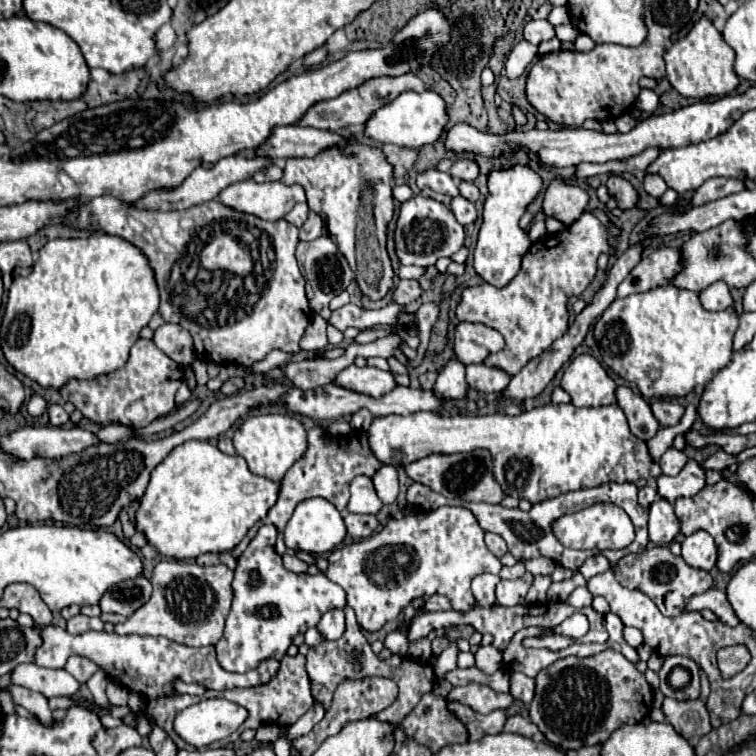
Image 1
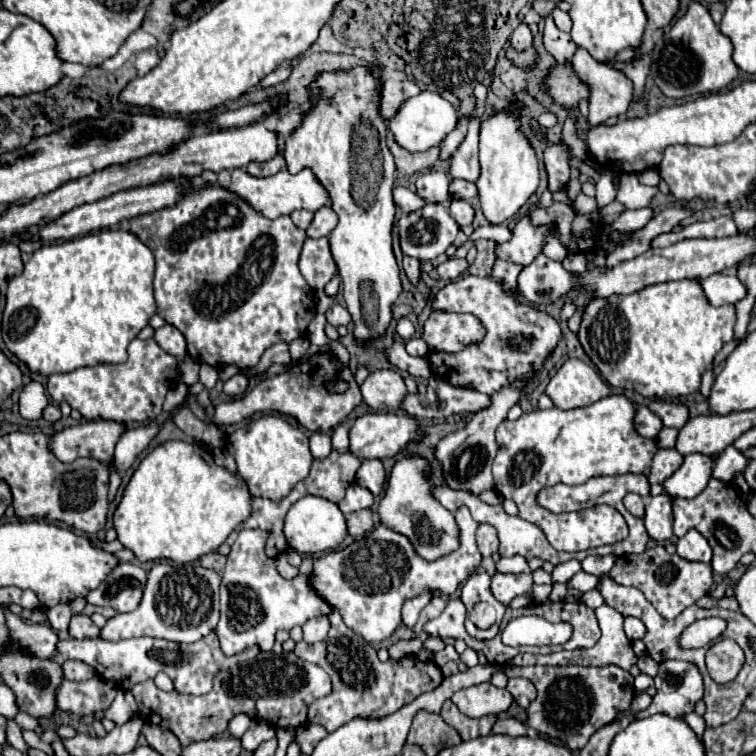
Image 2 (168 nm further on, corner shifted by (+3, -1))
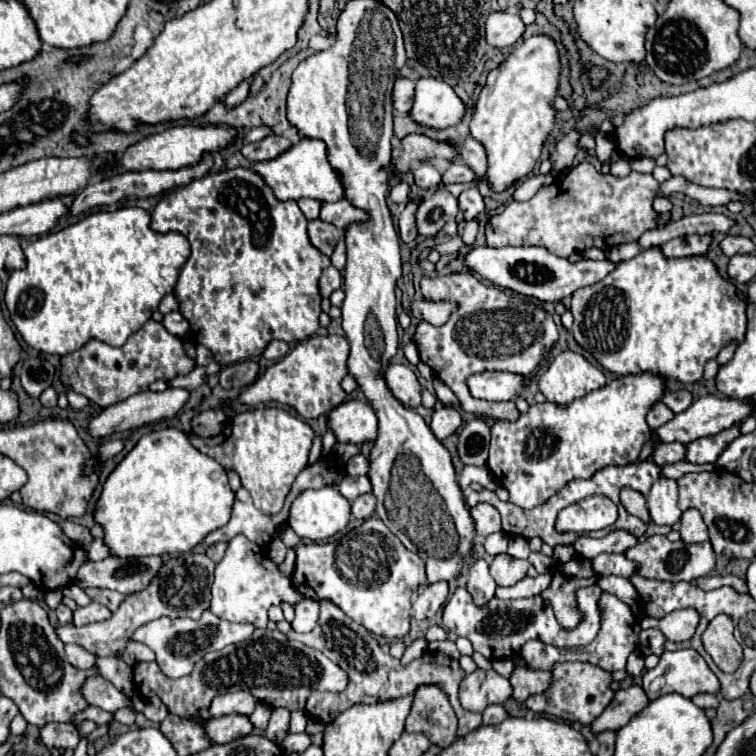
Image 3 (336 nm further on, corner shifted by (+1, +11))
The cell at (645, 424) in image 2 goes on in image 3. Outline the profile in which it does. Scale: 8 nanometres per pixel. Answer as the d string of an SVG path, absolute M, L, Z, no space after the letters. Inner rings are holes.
M657 402L657 404L651 408L651 412L647 414L647 424L651 426L651 430L655 430L655 428L659 428L661 424L669 422L673 416L675 416L675 414L673 414L663 402Z

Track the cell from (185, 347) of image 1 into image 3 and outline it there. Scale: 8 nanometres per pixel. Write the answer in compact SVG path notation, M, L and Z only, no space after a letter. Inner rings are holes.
M169 312L163 316L163 326L167 328L167 332L171 332L173 336L183 338L189 332L189 322L181 316L181 312Z

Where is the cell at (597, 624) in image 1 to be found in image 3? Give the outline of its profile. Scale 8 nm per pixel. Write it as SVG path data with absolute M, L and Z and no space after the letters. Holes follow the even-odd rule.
M597 584L577 590L577 606L581 608L581 612L585 612L585 620L573 632L565 632L557 624L553 616L553 608L549 608L549 604L541 600L541 596L531 596L521 600L493 598L485 606L477 606L471 594L467 592L467 588L457 588L451 600L443 608L443 628L455 632L457 636L465 636L473 644L473 650L489 660L517 656L527 640L541 640L543 644L551 644L557 648L585 646L597 636L601 626L601 608L599 608L601 594L603 590Z

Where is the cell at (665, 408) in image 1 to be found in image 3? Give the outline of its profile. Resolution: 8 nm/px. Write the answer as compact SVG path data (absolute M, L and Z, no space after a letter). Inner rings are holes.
M675 390L675 392L667 392L667 394L663 396L663 402L665 402L675 414L679 414L679 412L683 412L685 408L689 408L689 404L693 402L693 398L691 398L689 390Z

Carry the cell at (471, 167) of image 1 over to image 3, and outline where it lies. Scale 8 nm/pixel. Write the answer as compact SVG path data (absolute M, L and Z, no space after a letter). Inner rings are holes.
M467 136L463 150L461 150L461 158L465 160L465 164L479 176L483 178L487 172L487 152L483 148L481 142L477 142L475 138Z

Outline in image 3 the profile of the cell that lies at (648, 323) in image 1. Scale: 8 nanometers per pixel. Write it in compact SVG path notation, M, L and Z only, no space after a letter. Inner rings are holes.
M653 246L641 250L631 260L619 262L615 270L597 284L573 292L571 312L575 322L571 332L583 350L617 376L655 372L679 382L697 382L703 376L707 360L715 358L727 344L741 344L745 340L745 306L745 296L739 296L737 286L725 280L707 256L667 258L661 246Z

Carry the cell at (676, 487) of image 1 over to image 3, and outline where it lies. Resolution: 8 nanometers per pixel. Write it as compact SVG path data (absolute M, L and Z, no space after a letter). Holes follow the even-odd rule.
M733 424L731 428L721 430L715 436L705 436L701 440L693 440L687 444L687 460L693 464L707 464L707 462L715 462L717 456L721 456L721 452L727 448L729 442L733 442L739 436L739 424Z

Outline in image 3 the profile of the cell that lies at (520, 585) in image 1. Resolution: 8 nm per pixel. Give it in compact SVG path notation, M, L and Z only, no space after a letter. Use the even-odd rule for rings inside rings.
M497 554L491 562L491 576L499 586L513 586L523 576L527 576L529 560L517 560L509 554Z

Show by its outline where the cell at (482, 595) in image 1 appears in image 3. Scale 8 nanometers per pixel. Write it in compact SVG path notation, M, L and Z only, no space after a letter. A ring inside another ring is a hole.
M477 560L469 568L469 580L467 580L467 590L473 596L475 602L485 604L495 596L495 580L489 574L489 564L485 560Z

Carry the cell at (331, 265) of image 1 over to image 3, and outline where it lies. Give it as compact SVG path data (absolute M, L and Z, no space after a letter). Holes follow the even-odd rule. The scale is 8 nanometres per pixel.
M317 218L317 220L309 222L309 240L325 256L331 256L335 244L339 242L339 230L333 224Z

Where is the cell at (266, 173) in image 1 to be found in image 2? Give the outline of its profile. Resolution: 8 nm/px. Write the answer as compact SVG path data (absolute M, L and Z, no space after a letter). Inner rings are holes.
M279 154L279 156L275 156L273 160L267 160L267 162L251 162L251 164L247 166L247 172L249 172L251 176L263 178L263 176L273 176L273 174L277 174L281 168L285 168L285 160L283 160L283 156Z

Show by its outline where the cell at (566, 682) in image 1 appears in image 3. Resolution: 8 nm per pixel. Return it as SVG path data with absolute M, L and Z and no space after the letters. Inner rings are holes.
M565 662L555 664L553 668L553 684L547 692L529 696L525 700L525 706L537 714L549 714L563 718L565 722L579 722L579 724L591 724L605 706L613 700L613 690L609 688L611 674L585 662Z

